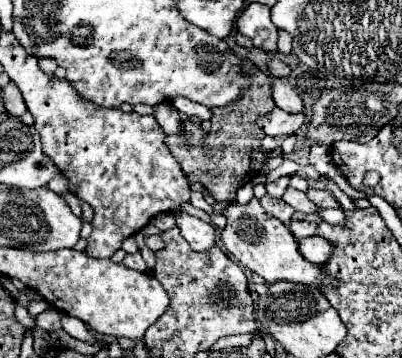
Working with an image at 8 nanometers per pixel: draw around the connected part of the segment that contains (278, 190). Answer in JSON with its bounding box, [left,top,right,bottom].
[267,177,289,197]

